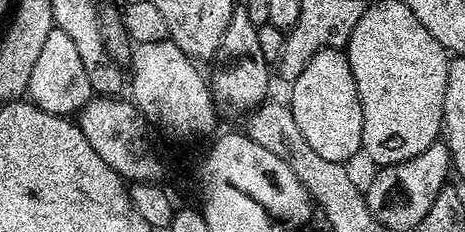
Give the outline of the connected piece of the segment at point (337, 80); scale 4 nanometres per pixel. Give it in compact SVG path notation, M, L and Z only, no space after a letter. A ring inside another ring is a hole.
M326 48L313 58L309 66L301 70L296 80L290 81L291 100L289 107L305 142L329 162L347 164L363 147L363 115L357 94L357 82L347 61L346 51Z

